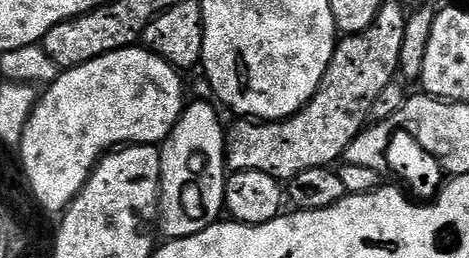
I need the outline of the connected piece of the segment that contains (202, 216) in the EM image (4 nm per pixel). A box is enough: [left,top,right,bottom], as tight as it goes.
[160,102,226,239]

